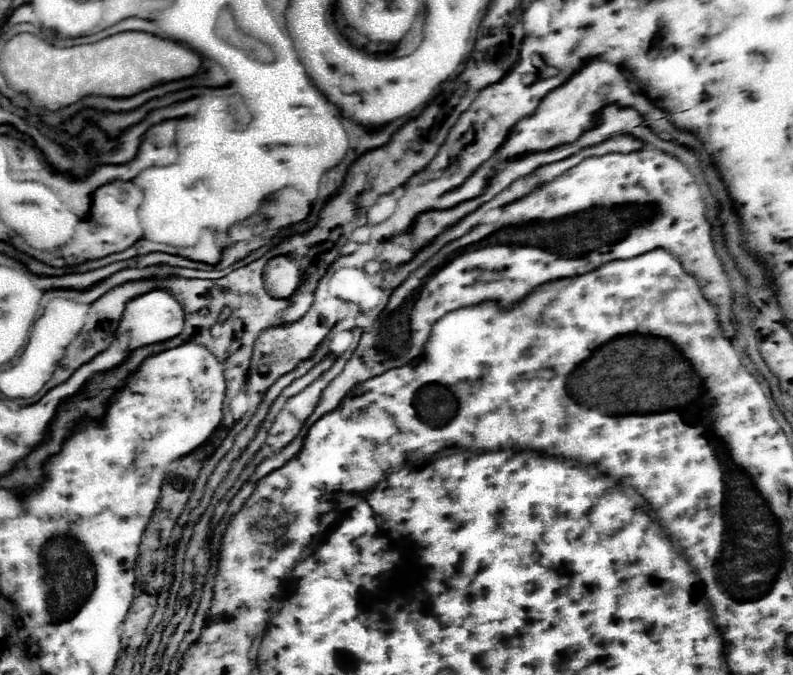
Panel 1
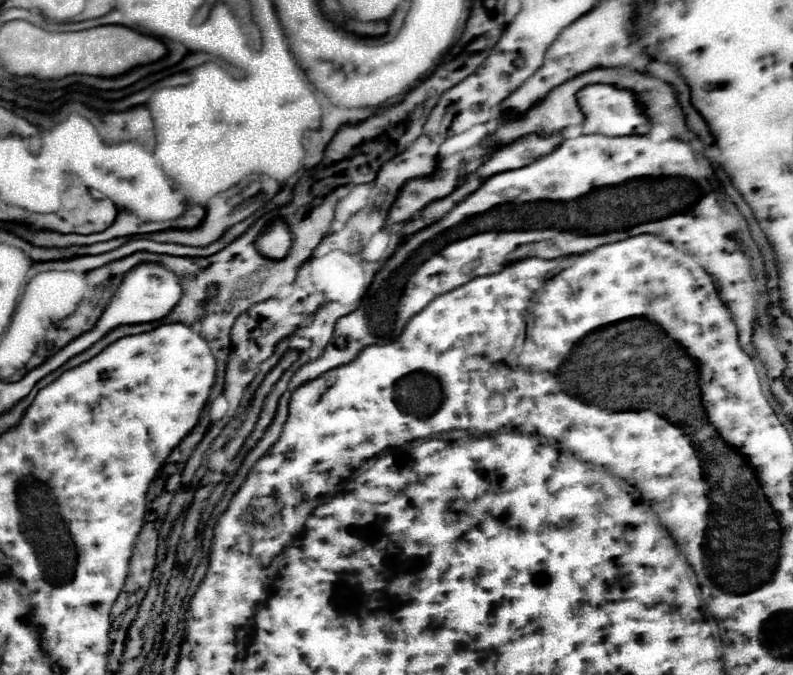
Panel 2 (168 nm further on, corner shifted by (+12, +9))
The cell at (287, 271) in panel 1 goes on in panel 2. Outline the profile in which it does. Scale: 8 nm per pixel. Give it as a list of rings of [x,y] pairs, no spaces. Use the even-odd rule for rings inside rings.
[[[274,219],[256,239],[256,247],[264,257],[286,257],[292,243],[288,223],[284,219]]]

